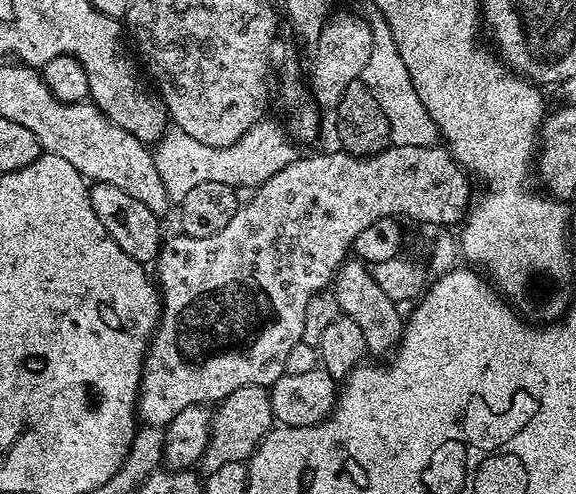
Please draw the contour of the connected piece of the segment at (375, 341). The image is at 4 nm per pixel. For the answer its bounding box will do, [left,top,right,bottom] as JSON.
[331,256,403,356]

